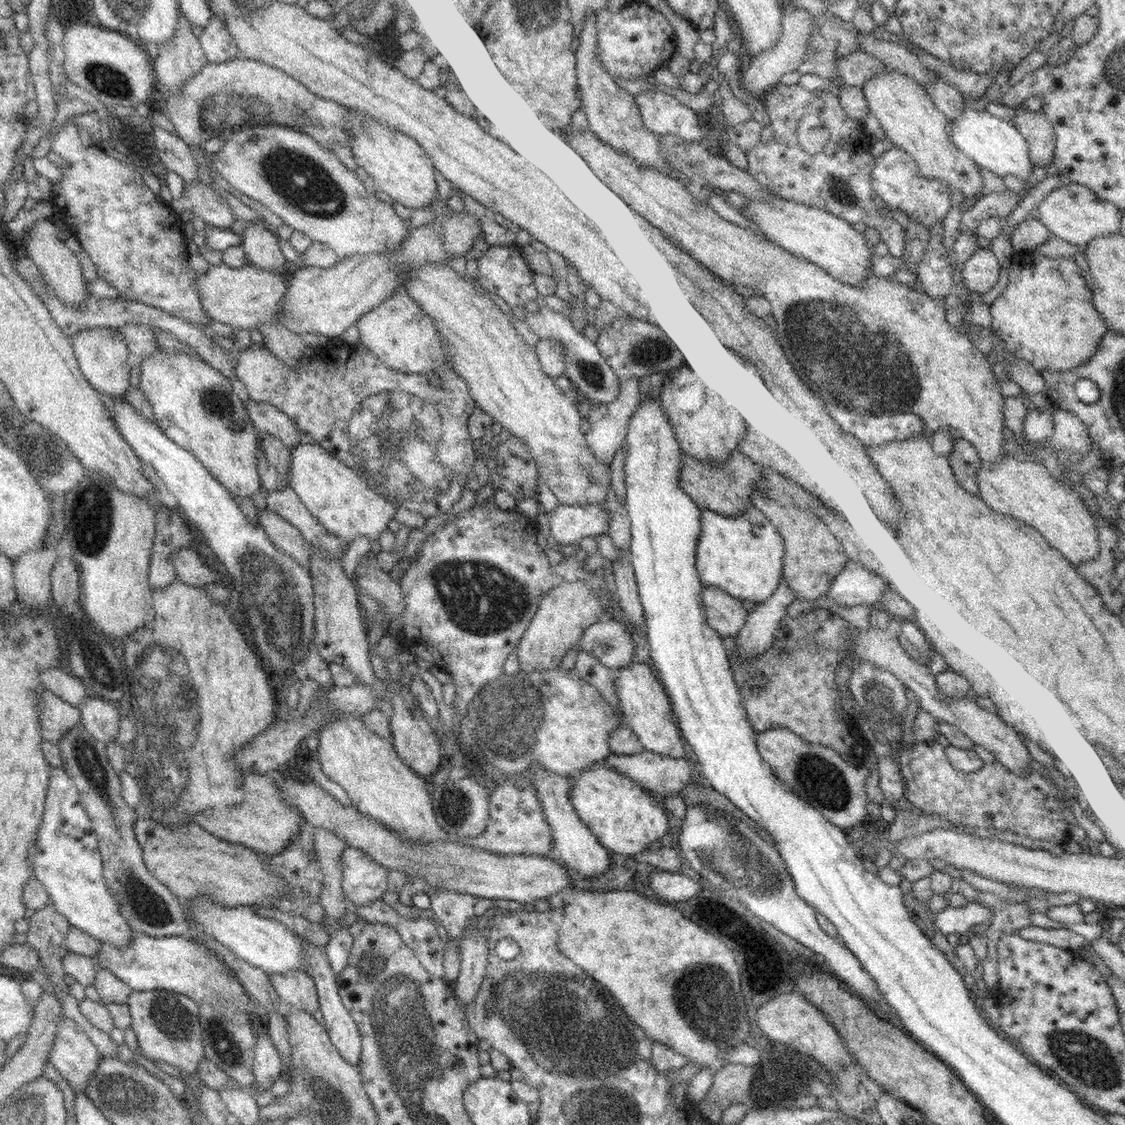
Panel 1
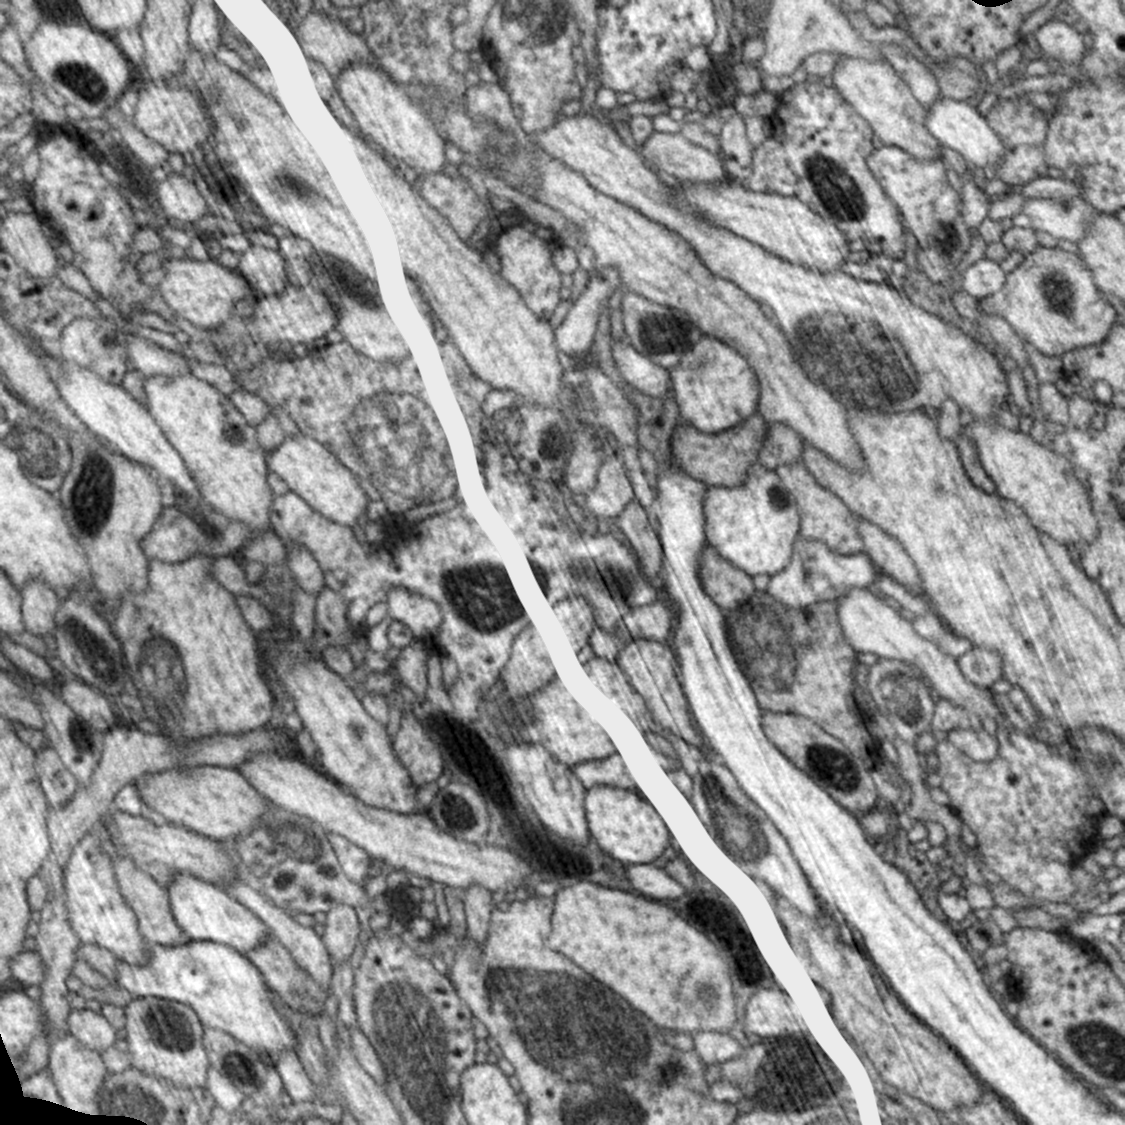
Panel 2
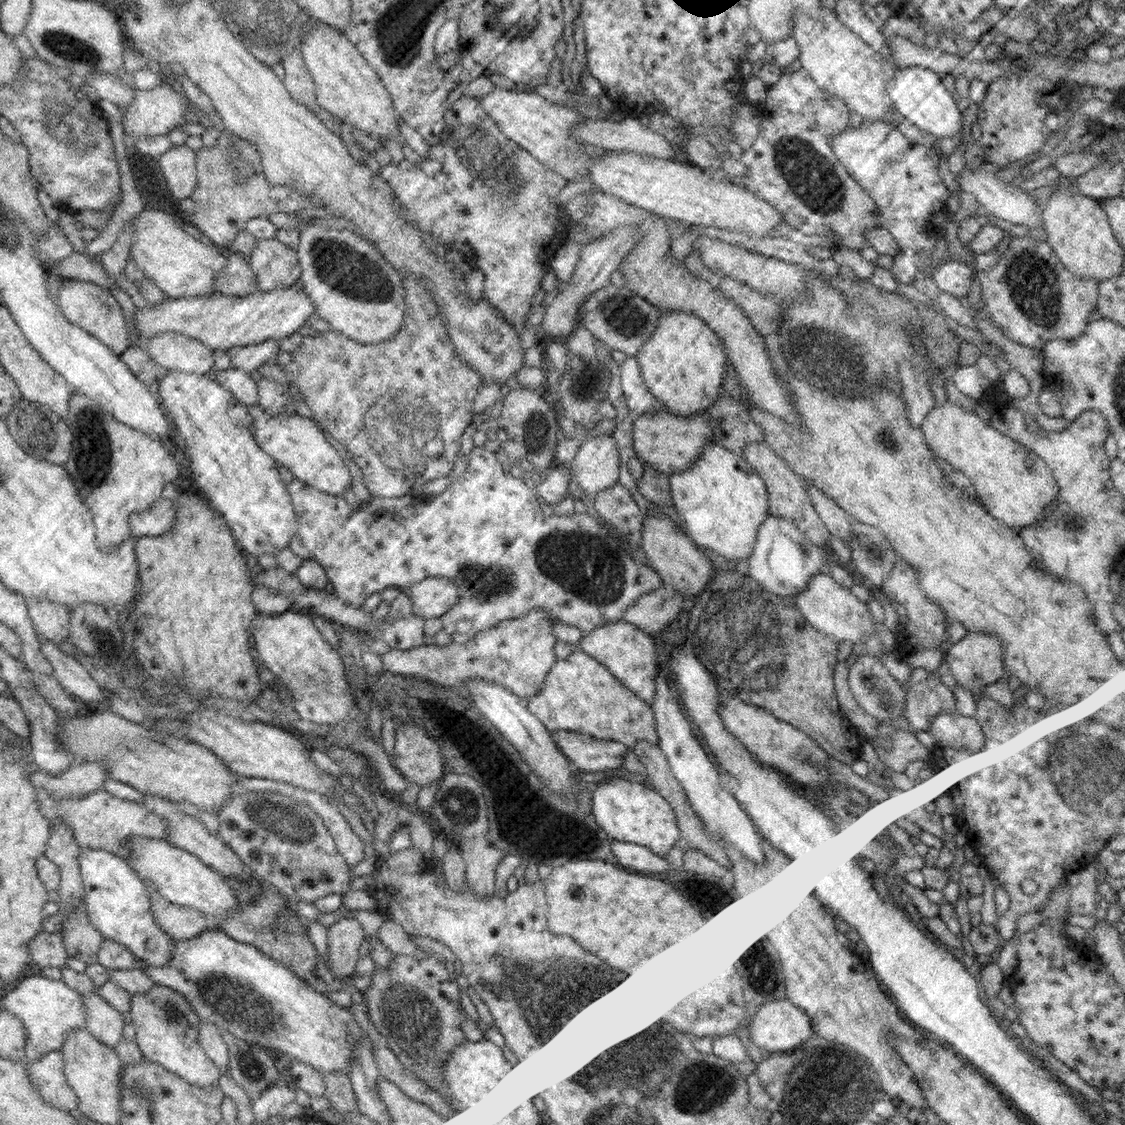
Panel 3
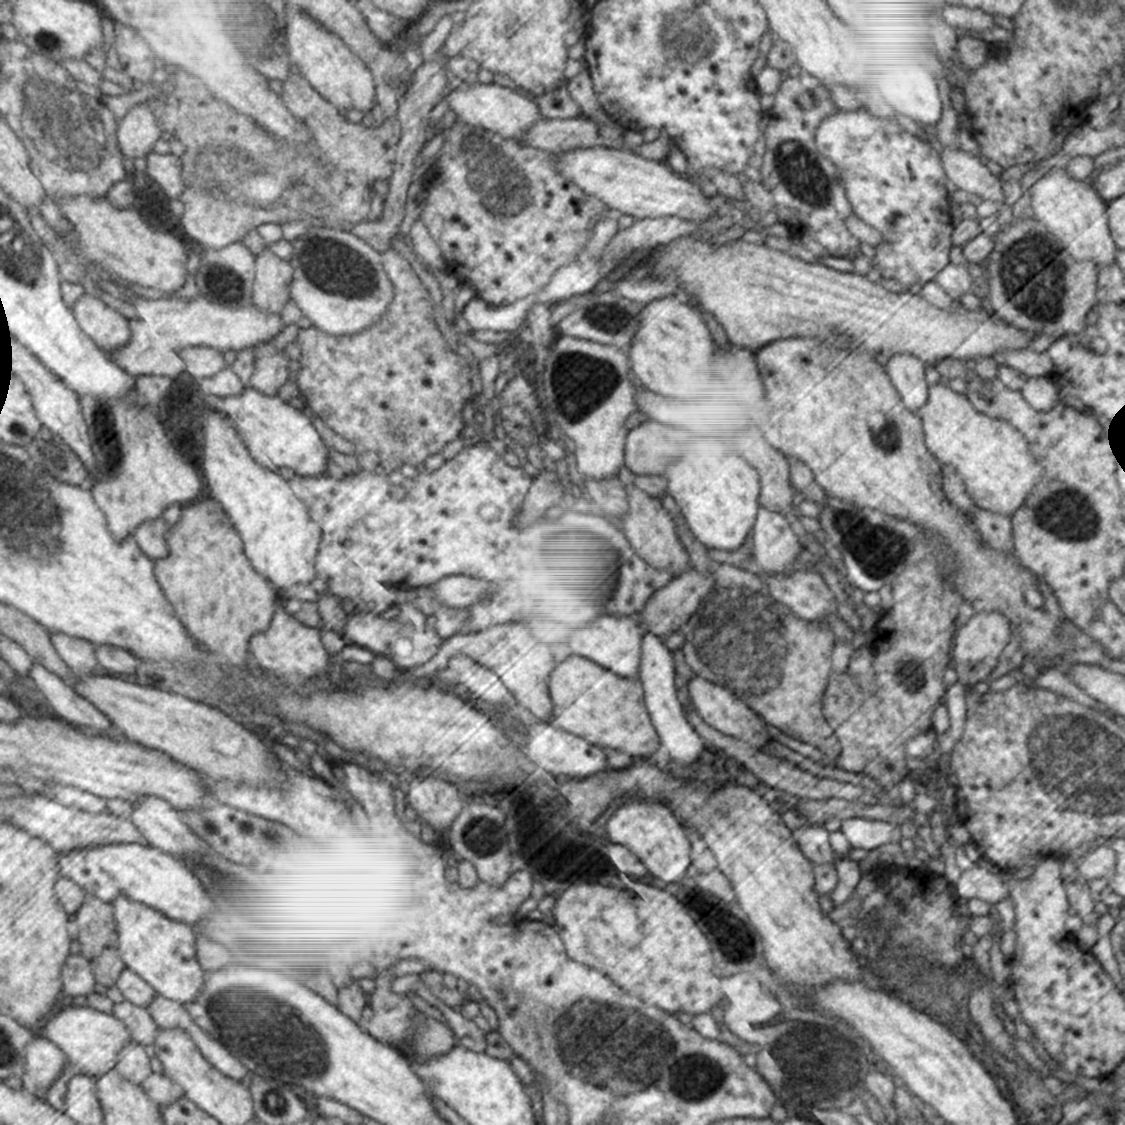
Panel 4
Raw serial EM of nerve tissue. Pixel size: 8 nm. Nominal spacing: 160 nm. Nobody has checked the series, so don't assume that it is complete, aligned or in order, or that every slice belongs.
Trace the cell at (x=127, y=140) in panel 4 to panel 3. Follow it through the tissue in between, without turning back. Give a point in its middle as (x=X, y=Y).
(x=157, y=112)

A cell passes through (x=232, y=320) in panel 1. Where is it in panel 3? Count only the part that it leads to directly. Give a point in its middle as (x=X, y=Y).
(x=182, y=266)

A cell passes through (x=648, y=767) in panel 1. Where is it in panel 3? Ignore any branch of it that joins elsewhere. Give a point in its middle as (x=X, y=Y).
(x=590, y=755)

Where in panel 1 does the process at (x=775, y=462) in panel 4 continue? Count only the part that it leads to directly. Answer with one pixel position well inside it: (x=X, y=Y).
(x=813, y=559)

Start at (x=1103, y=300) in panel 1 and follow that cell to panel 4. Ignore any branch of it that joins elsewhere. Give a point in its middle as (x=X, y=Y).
(x=1074, y=212)

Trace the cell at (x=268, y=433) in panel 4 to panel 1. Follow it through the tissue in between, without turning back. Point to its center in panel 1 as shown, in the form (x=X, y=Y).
(x=340, y=498)

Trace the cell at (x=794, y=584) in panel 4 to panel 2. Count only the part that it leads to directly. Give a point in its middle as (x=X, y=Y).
(x=868, y=624)

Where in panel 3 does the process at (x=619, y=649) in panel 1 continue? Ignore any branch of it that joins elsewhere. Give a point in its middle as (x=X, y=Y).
(x=653, y=613)

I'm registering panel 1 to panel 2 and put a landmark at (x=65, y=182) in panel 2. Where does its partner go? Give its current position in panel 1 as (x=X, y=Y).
(x=79, y=174)

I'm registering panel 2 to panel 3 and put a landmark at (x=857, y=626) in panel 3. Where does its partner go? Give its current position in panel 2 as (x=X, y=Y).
(x=875, y=627)

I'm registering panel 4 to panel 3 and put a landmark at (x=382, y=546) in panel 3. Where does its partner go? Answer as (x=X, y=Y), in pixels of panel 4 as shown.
(x=380, y=545)

